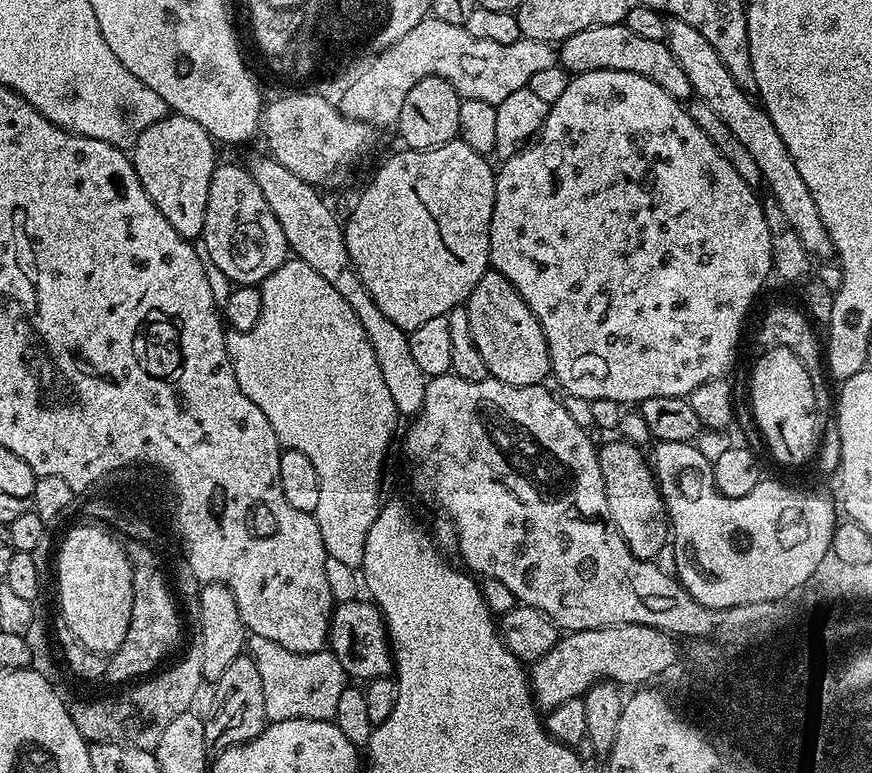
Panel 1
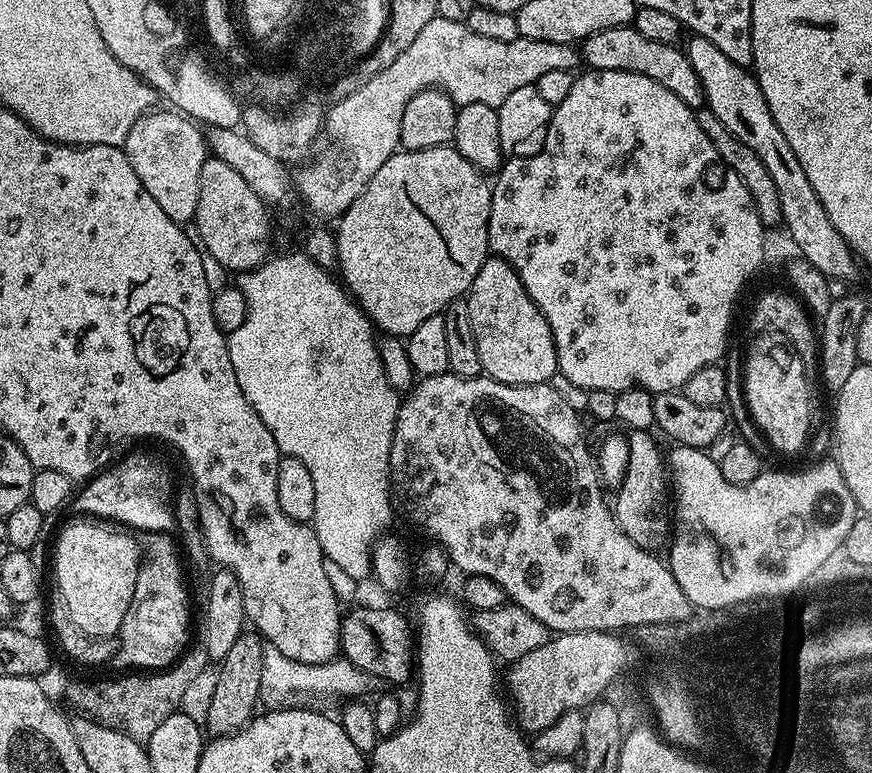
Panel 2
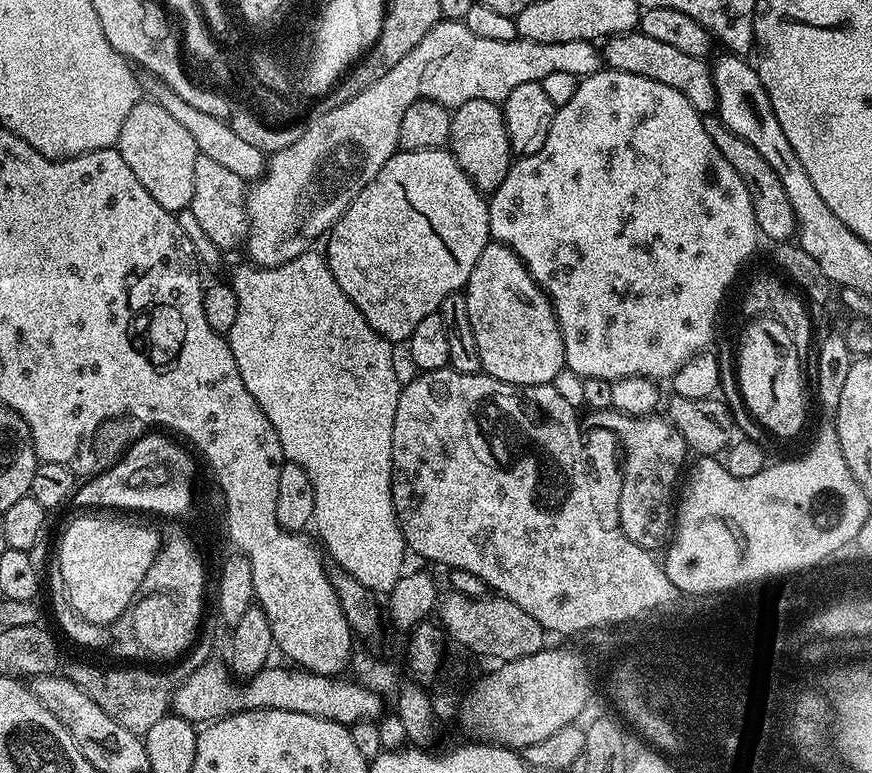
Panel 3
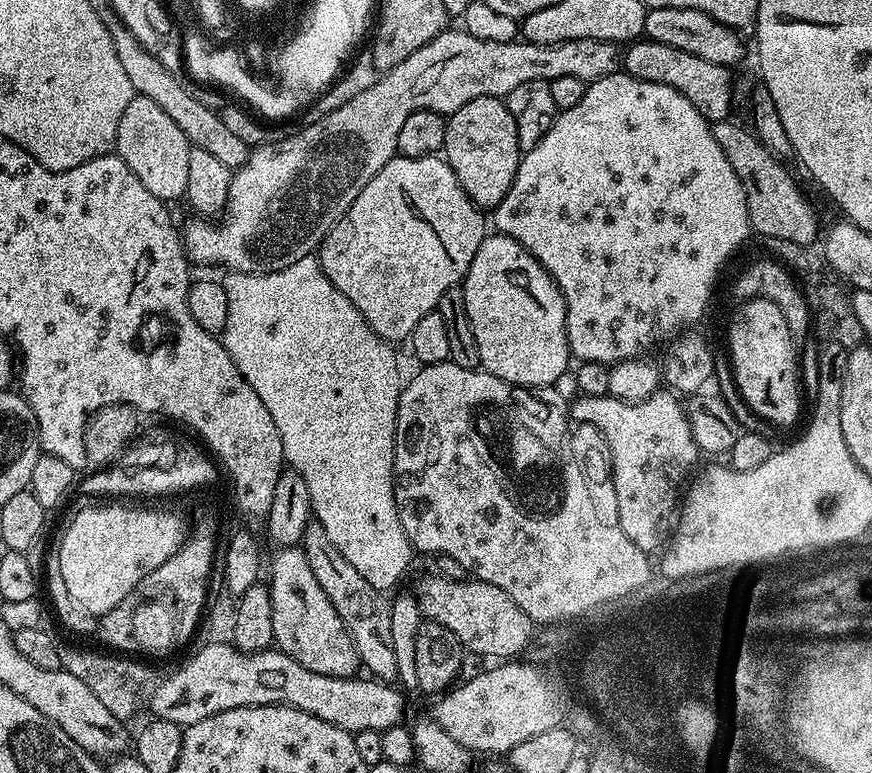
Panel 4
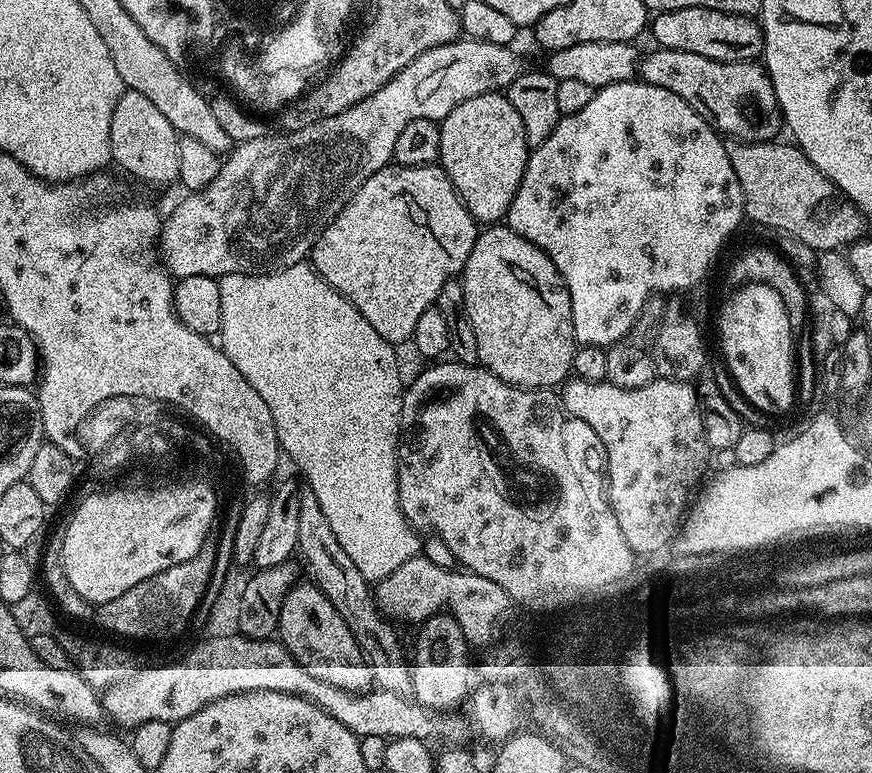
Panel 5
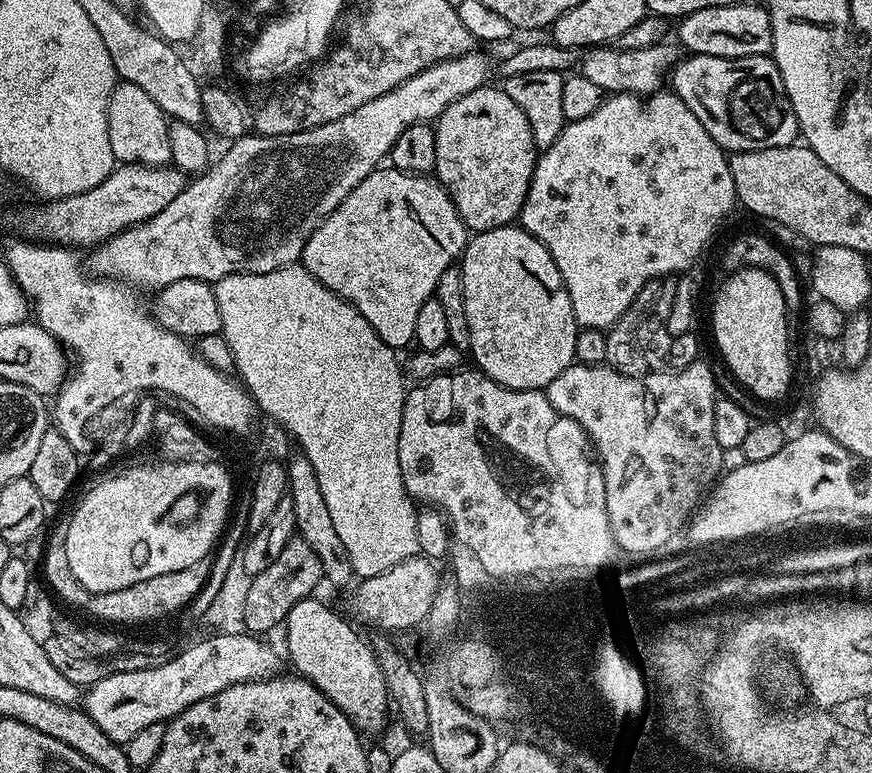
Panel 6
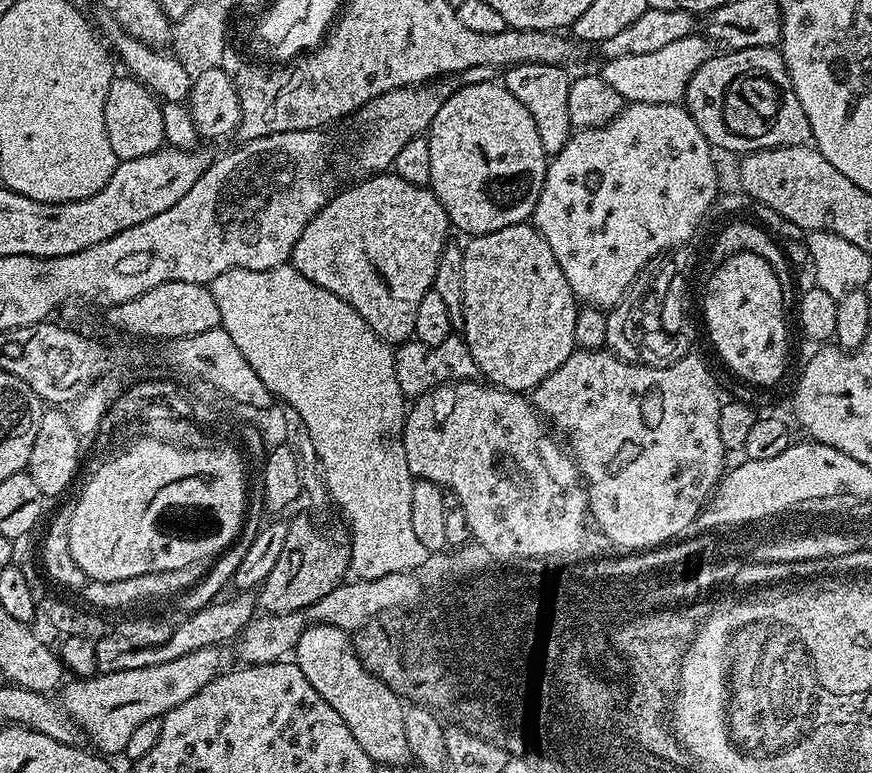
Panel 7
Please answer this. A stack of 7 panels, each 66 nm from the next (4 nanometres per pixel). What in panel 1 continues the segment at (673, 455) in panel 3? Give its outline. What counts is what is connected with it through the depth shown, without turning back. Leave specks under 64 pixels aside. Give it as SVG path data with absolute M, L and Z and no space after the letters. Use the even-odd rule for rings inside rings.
M623 446L616 448L612 456L616 464L605 463L604 485L606 486L606 502L610 506L610 518L622 534L626 546L630 546L630 554L640 560L655 561L660 551L670 544L670 525L668 511L664 500L660 497L660 487L656 485L656 473L639 447Z

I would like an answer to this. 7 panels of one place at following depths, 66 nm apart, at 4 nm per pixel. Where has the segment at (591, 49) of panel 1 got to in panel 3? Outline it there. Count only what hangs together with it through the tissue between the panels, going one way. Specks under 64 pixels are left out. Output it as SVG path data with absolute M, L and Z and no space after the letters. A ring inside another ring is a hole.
M638 30L623 32L617 36L609 36L602 44L602 60L608 68L626 74L638 74L642 78L650 78L654 82L662 82L662 86L670 86L694 106L701 114L712 114L716 110L716 91L712 81L709 65L699 56L685 54L674 46L666 46L654 38L649 38Z

